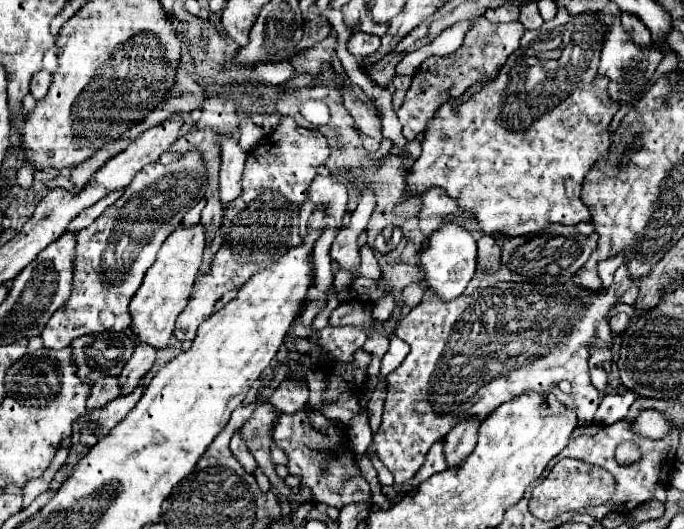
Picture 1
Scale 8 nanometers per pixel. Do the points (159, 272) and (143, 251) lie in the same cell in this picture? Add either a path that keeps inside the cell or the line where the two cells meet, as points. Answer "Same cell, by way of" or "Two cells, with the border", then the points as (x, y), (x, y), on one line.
Two cells, with the border (132, 320), (129, 310), (132, 297), (140, 288), (146, 271), (154, 264), (158, 251), (164, 244), (166, 237), (169, 237), (170, 233), (182, 222)

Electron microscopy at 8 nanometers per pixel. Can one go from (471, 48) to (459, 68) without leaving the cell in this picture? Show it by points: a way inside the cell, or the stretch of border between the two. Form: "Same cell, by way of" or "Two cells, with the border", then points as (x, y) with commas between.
Same cell, by way of (477, 58)

